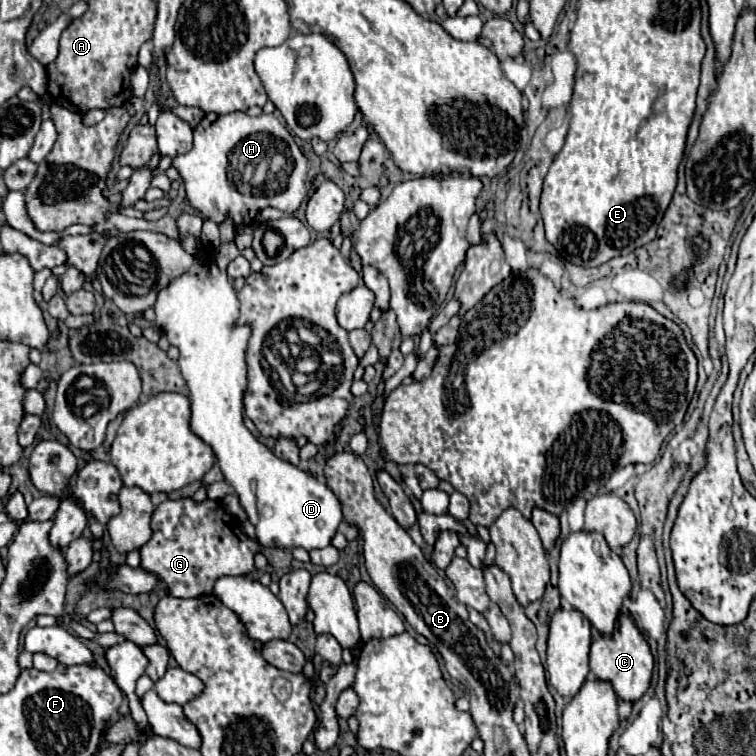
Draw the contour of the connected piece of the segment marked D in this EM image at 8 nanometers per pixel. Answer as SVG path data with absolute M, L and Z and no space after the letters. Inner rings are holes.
M203 247L197 253L195 269L159 291L153 311L159 331L181 351L179 369L189 387L191 431L211 447L225 481L237 491L239 503L257 531L257 541L263 547L281 549L303 547L311 551L327 547L343 521L339 499L309 473L275 457L243 425L245 351L251 325L237 323L237 291L229 275L217 267L213 249Z

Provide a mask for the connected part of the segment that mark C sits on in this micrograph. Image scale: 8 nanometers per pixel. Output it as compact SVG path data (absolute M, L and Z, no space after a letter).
M625 613L619 615L613 635L609 635L609 637L595 635L589 657L591 657L589 663L591 663L593 675L599 681L609 681L619 699L633 703L633 701L641 699L645 695L645 691L649 689L651 673L653 673L653 655L631 615L625 615Z

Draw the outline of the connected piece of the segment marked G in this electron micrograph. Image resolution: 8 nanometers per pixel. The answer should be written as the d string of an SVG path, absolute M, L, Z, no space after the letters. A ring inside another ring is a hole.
M191 497L167 499L159 503L151 517L153 535L141 551L141 567L165 581L173 597L211 595L213 583L225 575L247 575L253 567L253 557L263 547L249 537L241 537L239 521L225 511L219 501L205 499L201 503Z

